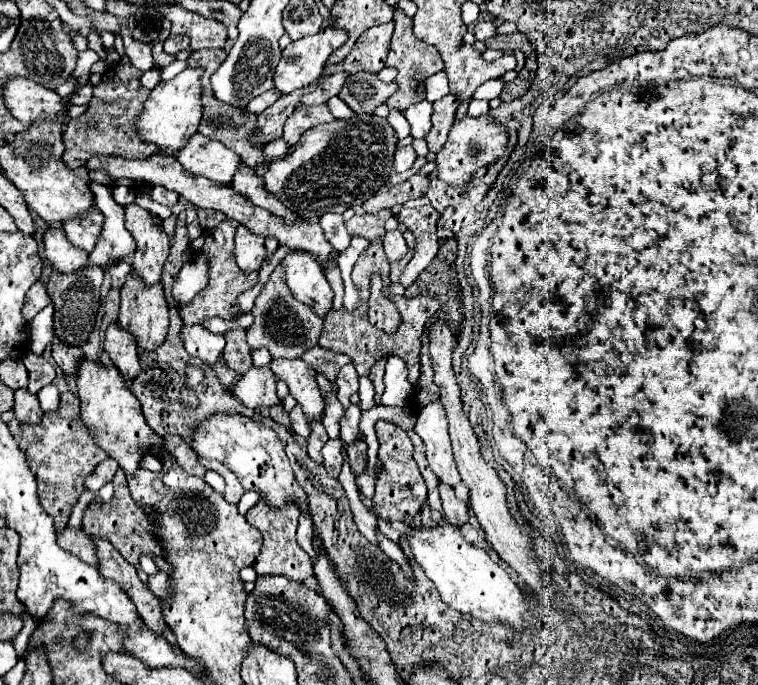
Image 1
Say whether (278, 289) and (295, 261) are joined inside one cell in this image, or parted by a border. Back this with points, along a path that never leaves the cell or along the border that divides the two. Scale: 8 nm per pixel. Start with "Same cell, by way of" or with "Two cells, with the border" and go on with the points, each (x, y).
Two cells, with the border (280, 265), (285, 272), (288, 288), (292, 291), (294, 298), (309, 306), (321, 319), (324, 319)

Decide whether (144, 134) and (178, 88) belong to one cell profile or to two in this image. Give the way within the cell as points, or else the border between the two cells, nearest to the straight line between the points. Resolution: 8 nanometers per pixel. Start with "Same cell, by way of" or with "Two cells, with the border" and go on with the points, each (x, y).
Same cell, by way of (176, 100)

